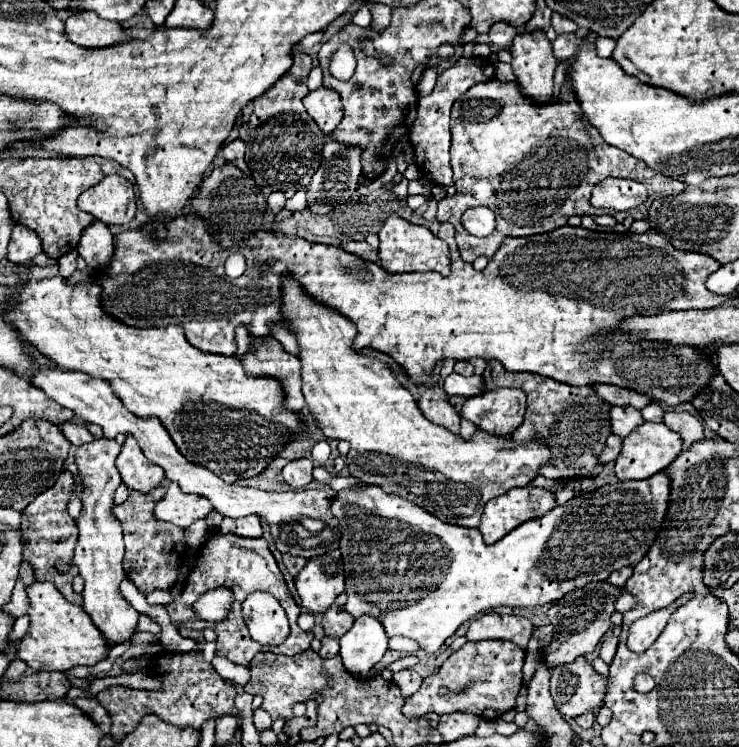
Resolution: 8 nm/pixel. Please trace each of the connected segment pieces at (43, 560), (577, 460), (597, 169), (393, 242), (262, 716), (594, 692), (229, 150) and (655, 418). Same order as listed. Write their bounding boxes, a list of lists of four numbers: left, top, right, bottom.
[[22,472,82,604],[482,360,610,480],[438,76,686,240],[378,214,450,276],[254,708,272,730],[550,656,606,718],[222,138,248,172],[642,402,662,422]]

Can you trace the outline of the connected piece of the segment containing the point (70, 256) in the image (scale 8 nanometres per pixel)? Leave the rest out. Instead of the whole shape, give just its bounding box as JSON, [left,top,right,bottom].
[58,250,78,278]

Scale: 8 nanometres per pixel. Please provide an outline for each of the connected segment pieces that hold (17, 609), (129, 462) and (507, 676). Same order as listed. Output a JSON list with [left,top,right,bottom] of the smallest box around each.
[[2,578,28,618],[116,436,164,492],[404,640,524,720]]

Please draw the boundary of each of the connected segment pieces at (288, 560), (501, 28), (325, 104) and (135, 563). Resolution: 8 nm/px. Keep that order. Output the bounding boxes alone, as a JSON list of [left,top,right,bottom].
[[282,554,308,576],[488,22,518,48],[304,86,342,134],[114,492,186,594]]

